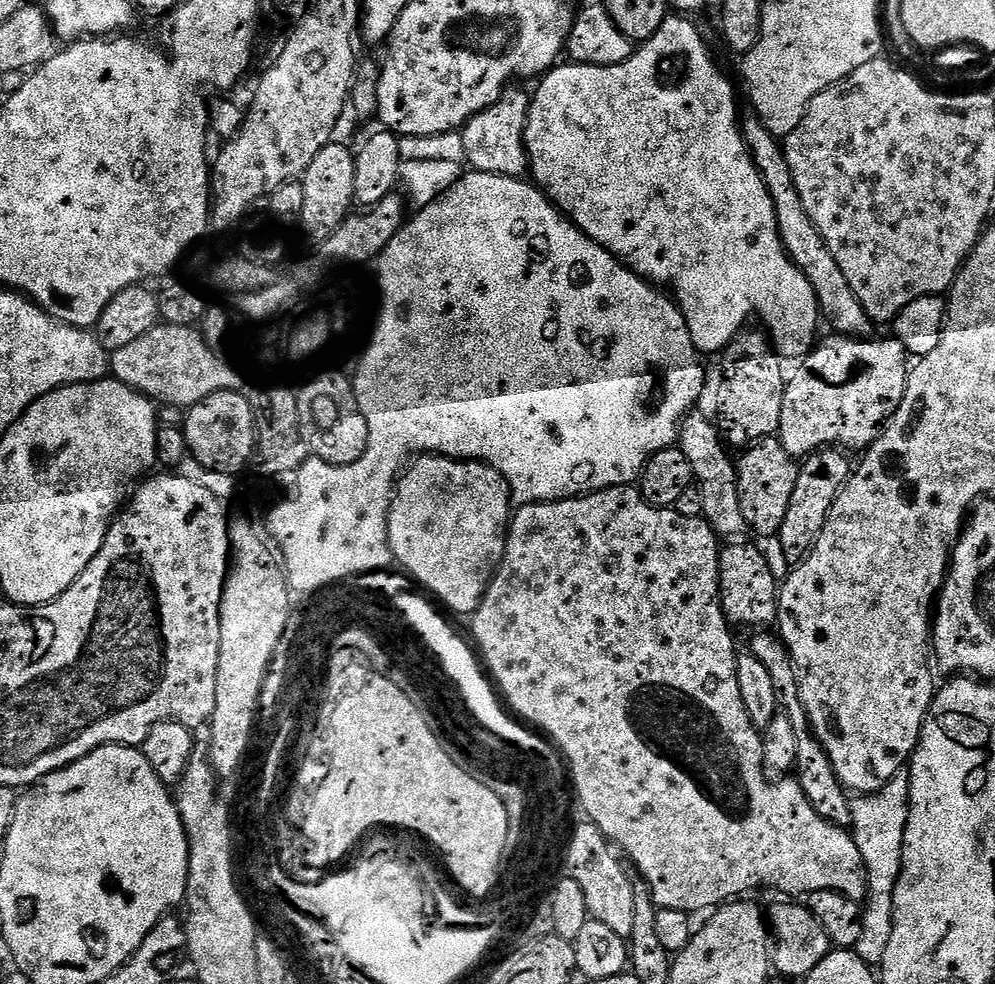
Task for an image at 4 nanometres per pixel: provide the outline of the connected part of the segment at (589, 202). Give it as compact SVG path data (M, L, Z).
M665 19L664 23L656 29L651 40L641 43L638 51L626 62L614 66L561 63L539 81L540 89L532 100L532 109L527 109L526 112L527 146L532 157L534 176L536 172L535 183L543 189L548 199L589 238L603 248L607 248L613 256L627 264L638 275L657 285L667 286L675 293L683 314L688 319L692 340L703 353L704 351L720 352L724 347L725 351L745 331L744 323L751 316L760 316L761 322L765 324L763 327L767 329L777 345L778 343L792 344L803 336L812 336L816 332L816 316L818 318L817 291L812 288L802 269L791 259L780 238L775 202L772 200L766 180L760 175L752 159L749 144L744 140L741 128L742 117L740 118L736 113L736 88L732 85L731 78L716 65L716 60L712 57L703 34L688 21L691 19L672 19Z

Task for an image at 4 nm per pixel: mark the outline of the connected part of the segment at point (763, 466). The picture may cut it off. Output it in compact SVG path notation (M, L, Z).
M769 438L751 445L739 457L736 470L738 502L742 506L744 523L760 536L775 537L780 531L795 492L797 461L782 446L778 438Z

